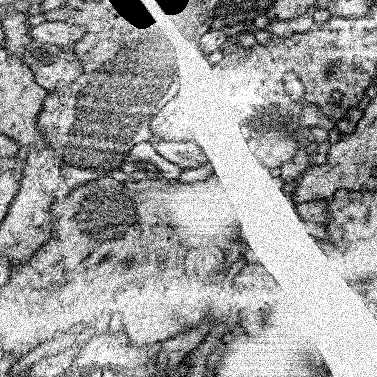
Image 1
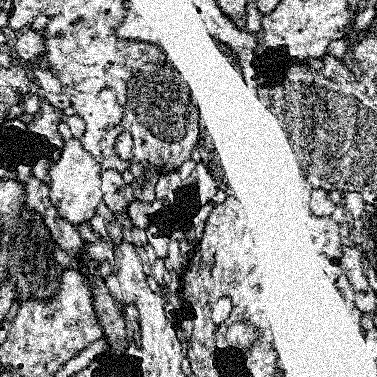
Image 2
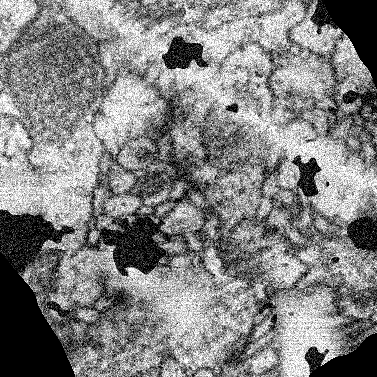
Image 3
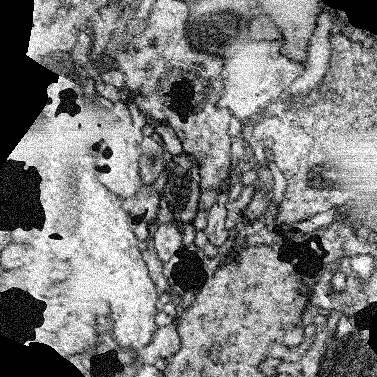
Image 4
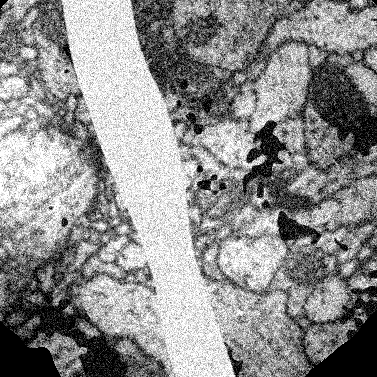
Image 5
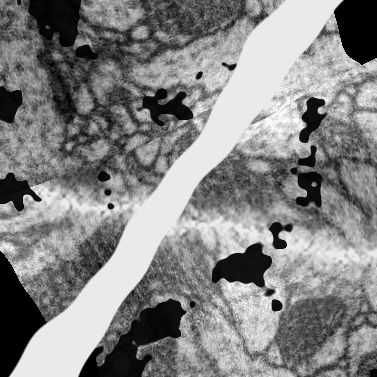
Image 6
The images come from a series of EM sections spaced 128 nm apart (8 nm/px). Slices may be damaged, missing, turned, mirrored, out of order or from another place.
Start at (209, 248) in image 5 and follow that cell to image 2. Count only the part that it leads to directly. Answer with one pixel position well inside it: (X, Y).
(139, 213)

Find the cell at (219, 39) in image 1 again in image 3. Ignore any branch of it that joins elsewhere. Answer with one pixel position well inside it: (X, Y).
(264, 360)

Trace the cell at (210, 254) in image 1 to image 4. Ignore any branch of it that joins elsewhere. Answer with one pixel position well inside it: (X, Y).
(151, 160)

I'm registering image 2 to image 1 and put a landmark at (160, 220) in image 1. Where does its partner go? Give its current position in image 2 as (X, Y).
(149, 148)

